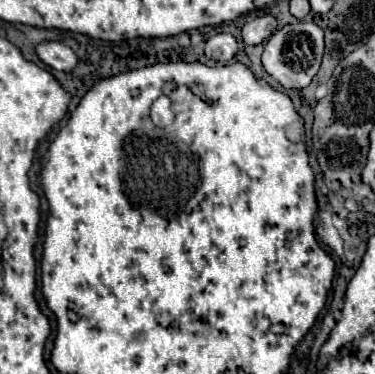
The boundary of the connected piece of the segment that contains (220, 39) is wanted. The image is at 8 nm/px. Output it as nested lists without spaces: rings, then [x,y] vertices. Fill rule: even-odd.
[[[217,33],[207,39],[205,57],[217,63],[227,63],[237,55],[237,41],[229,33]]]

